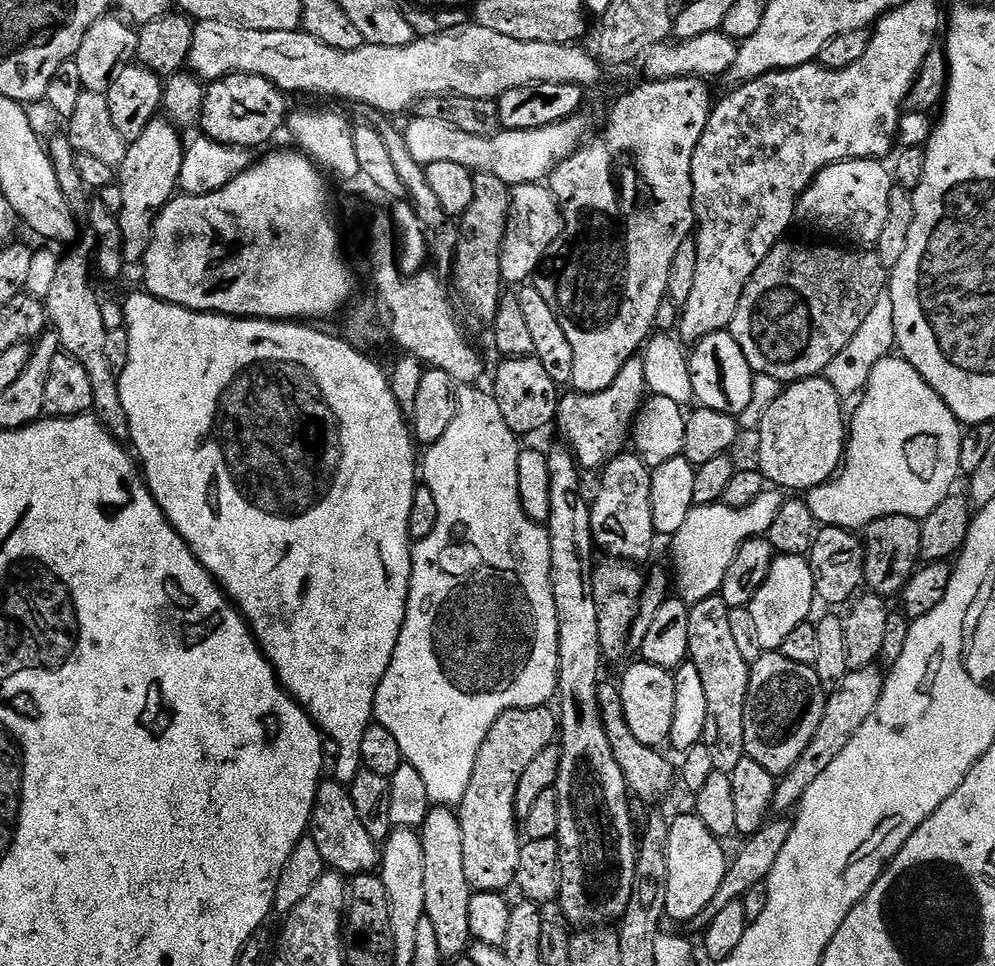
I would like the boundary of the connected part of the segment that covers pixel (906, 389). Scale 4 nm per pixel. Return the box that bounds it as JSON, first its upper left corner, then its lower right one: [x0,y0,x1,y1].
[806,359,962,530]

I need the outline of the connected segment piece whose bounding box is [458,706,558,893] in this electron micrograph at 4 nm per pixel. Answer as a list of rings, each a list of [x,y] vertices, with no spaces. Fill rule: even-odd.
[[[548,706],[538,708],[515,708],[502,713],[489,725],[478,747],[475,749],[476,761],[472,764],[472,773],[468,776],[468,785],[463,785],[462,795],[459,797],[458,819],[460,821],[460,837],[462,838],[462,874],[466,878],[469,889],[476,892],[499,893],[514,880],[513,865],[504,864],[504,844],[512,840],[512,814],[508,807],[513,807],[516,795],[516,782],[521,773],[529,767],[538,756],[544,752],[544,747],[558,732],[558,720]]]

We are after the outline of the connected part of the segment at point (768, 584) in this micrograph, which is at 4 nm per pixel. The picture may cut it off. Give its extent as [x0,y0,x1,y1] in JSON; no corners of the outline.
[747,556,814,654]

